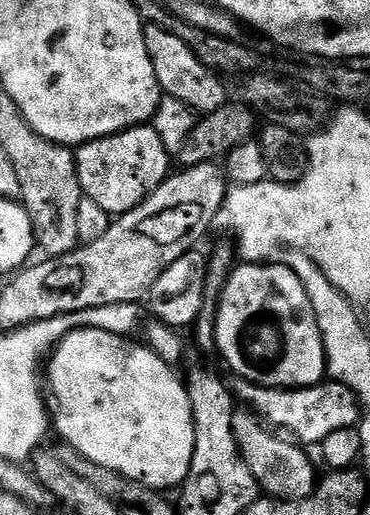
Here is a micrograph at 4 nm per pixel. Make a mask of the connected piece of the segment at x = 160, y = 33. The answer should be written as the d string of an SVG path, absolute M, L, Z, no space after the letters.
M153 25L145 28L146 44L148 45L148 57L152 57L152 69L156 69L156 81L162 86L163 92L169 98L180 101L189 107L191 112L199 116L210 115L216 109L220 109L228 101L223 76L217 71L208 69L200 57L180 37L168 33L163 27Z

